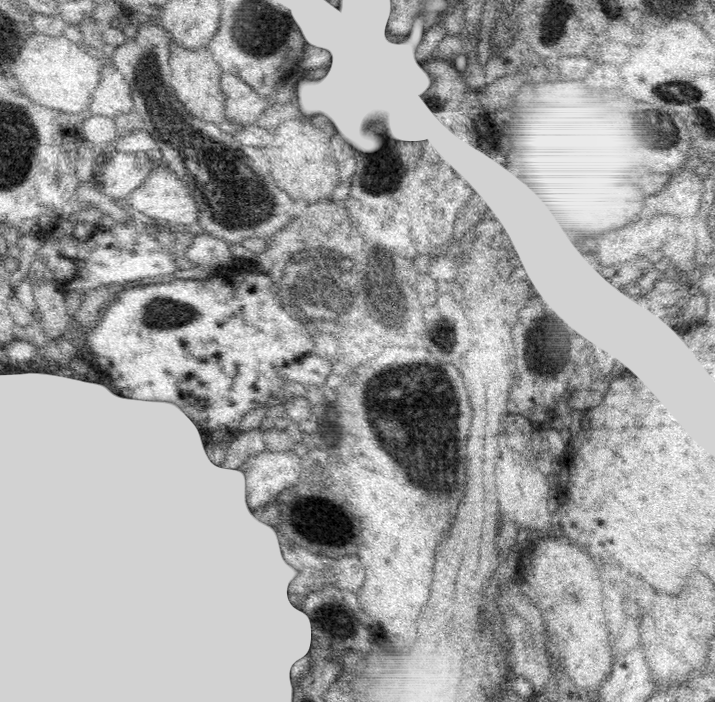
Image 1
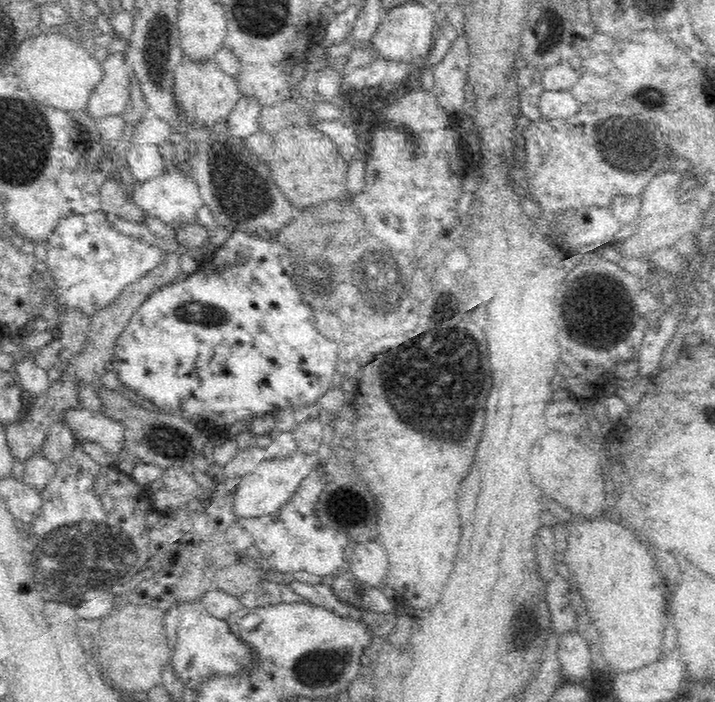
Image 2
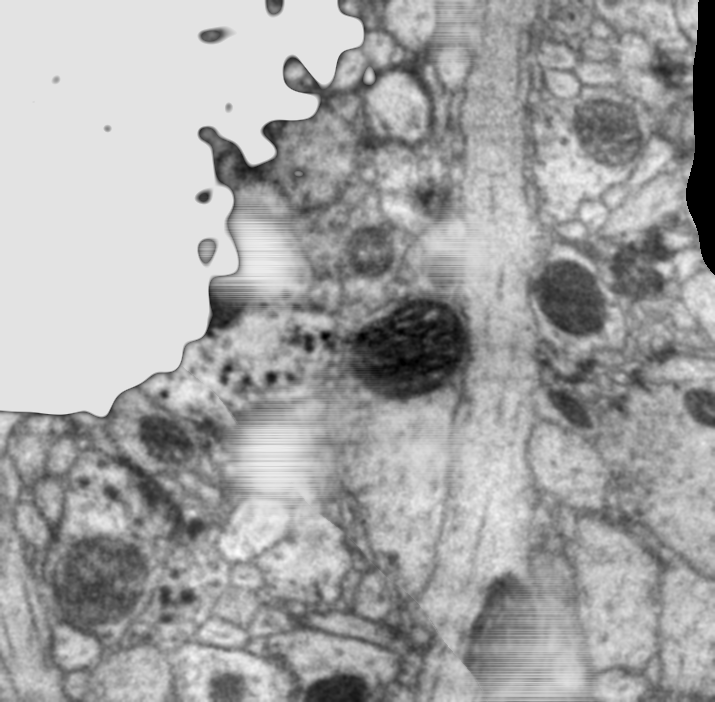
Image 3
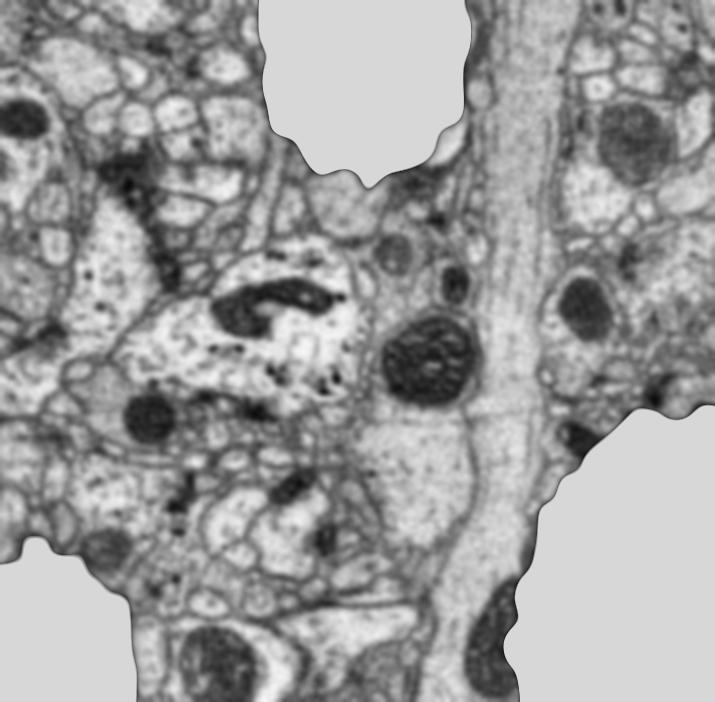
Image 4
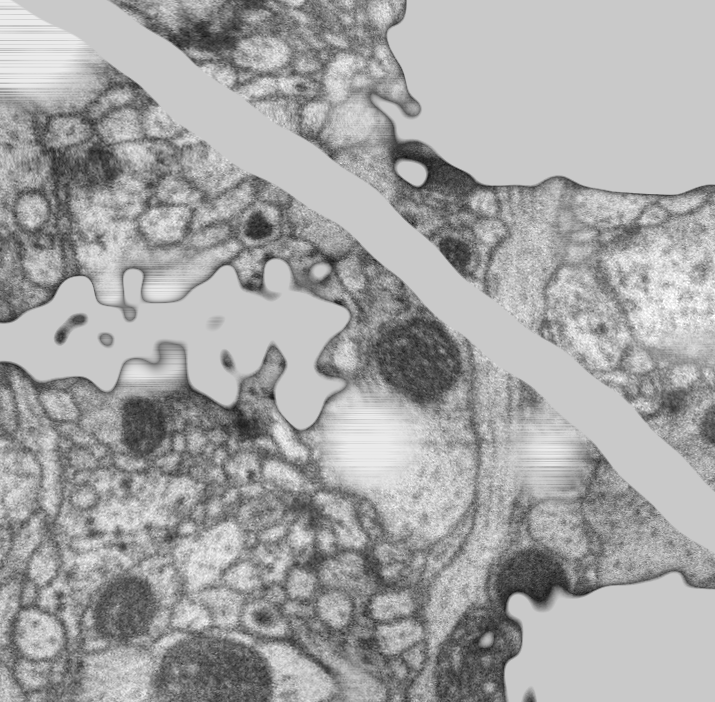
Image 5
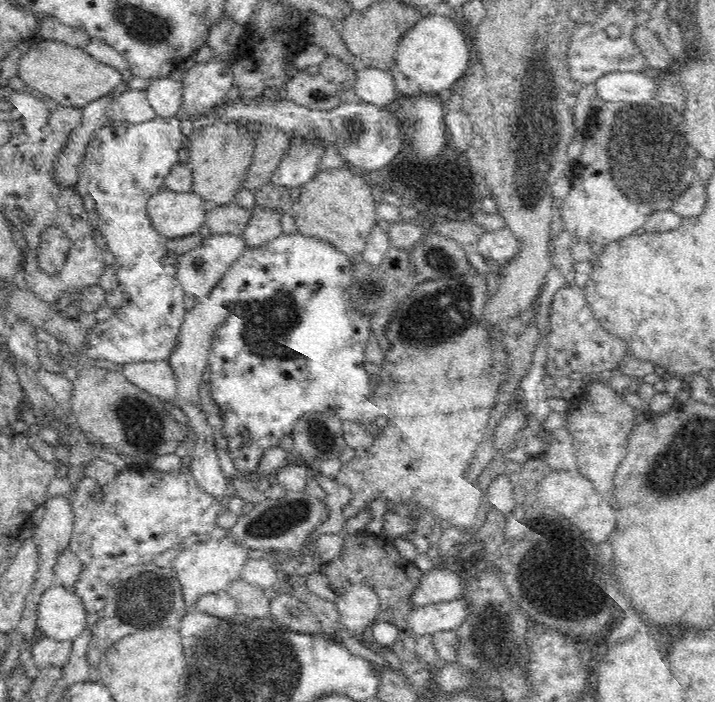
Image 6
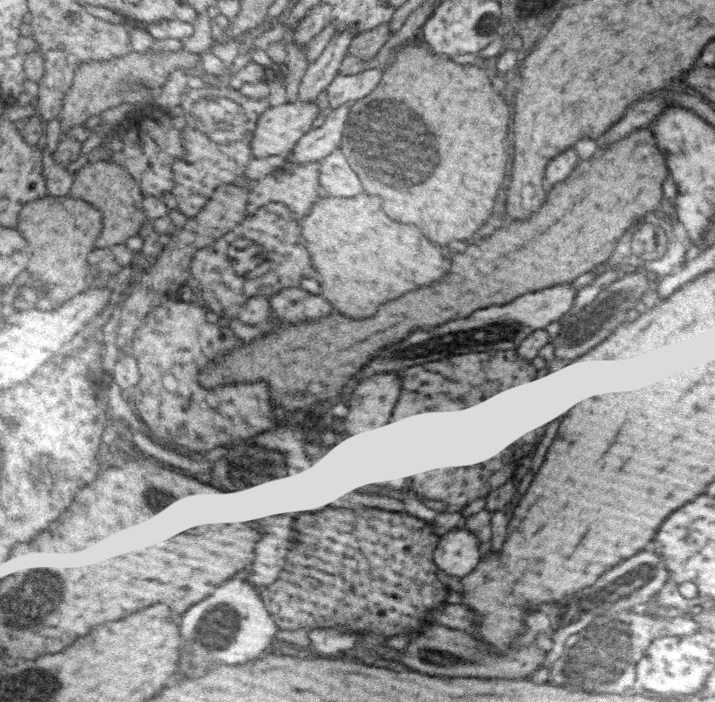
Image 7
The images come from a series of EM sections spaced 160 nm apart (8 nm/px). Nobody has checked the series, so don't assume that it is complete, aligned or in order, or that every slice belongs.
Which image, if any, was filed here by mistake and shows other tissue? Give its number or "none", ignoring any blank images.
7

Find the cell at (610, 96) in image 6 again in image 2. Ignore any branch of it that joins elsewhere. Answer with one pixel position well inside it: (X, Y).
(555, 105)

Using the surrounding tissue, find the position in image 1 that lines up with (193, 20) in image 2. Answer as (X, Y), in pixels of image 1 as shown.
(190, 30)

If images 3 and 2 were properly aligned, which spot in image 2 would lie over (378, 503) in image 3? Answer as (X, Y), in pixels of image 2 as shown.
(400, 510)

